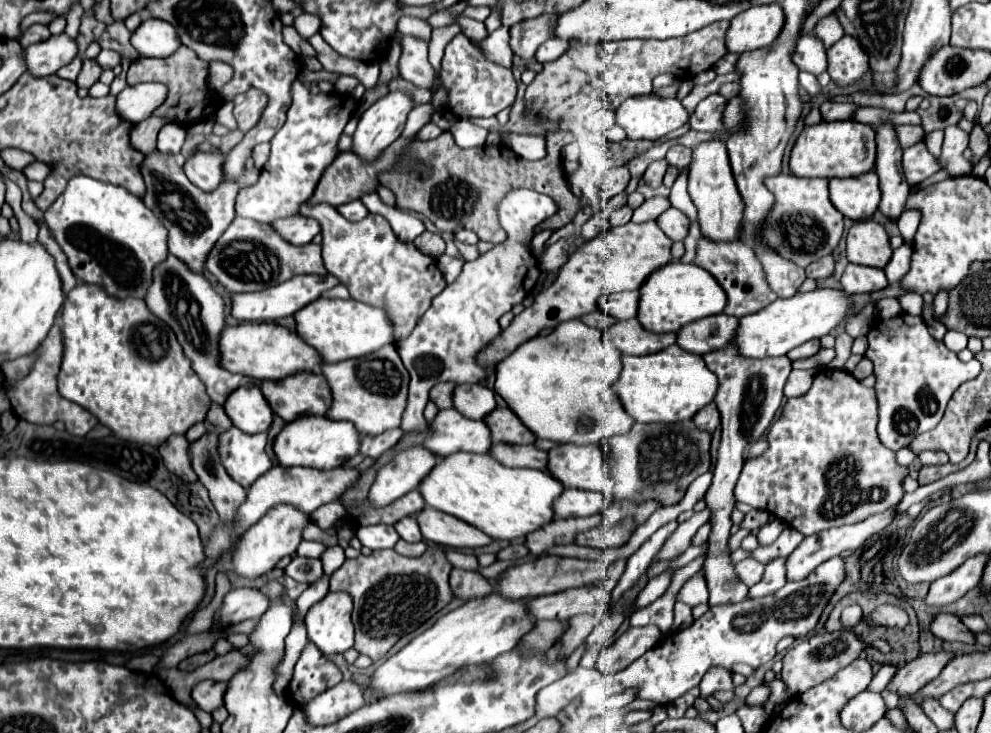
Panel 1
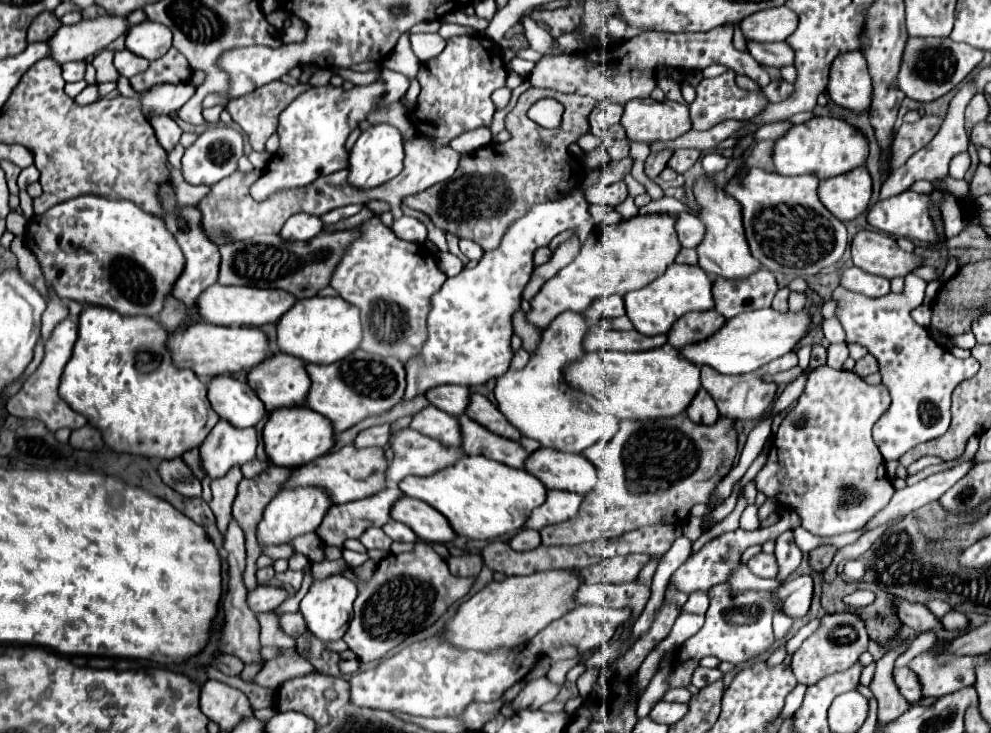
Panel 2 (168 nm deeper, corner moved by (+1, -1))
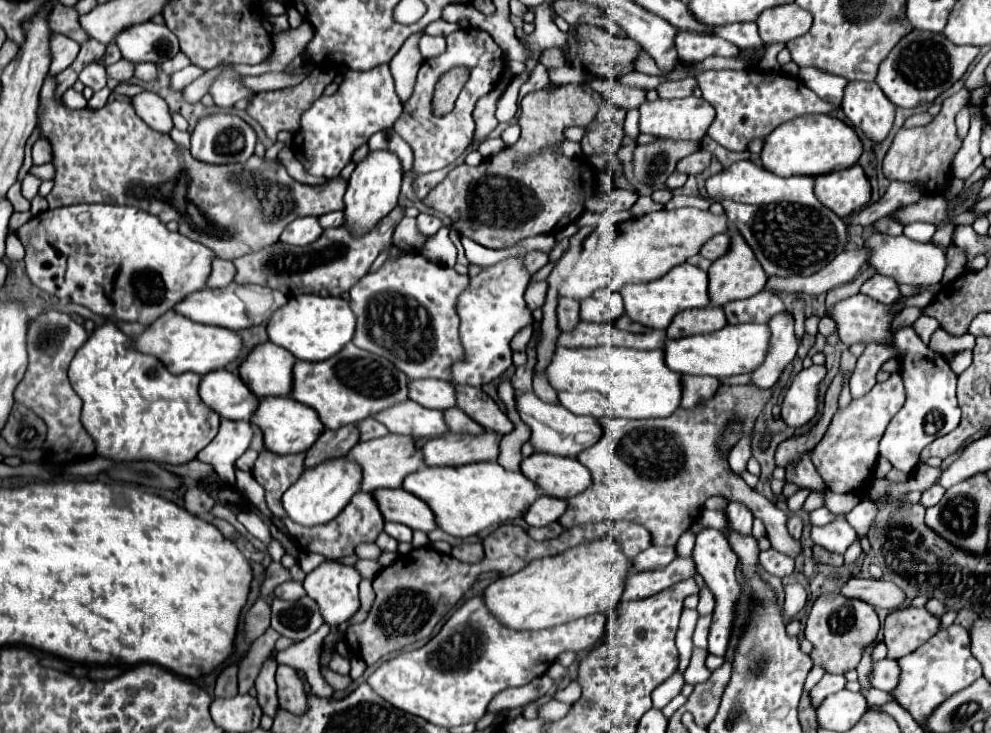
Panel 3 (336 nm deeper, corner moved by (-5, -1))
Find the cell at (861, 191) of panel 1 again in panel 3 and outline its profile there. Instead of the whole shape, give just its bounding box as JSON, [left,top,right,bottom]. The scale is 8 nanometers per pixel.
[814,163,872,219]

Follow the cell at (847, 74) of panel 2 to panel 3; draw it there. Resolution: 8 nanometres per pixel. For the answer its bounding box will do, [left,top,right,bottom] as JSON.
[842,81,894,143]

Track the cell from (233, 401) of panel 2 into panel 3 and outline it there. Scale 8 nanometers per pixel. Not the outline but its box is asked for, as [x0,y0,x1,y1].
[200,369,258,421]

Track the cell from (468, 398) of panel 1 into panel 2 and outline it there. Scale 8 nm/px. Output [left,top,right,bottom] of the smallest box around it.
[424,385,470,417]

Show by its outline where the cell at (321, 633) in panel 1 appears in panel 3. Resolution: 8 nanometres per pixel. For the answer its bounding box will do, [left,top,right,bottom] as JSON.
[302,561,362,627]

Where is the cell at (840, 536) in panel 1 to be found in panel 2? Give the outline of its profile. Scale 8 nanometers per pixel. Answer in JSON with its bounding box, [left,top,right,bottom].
[866,461,974,529]

